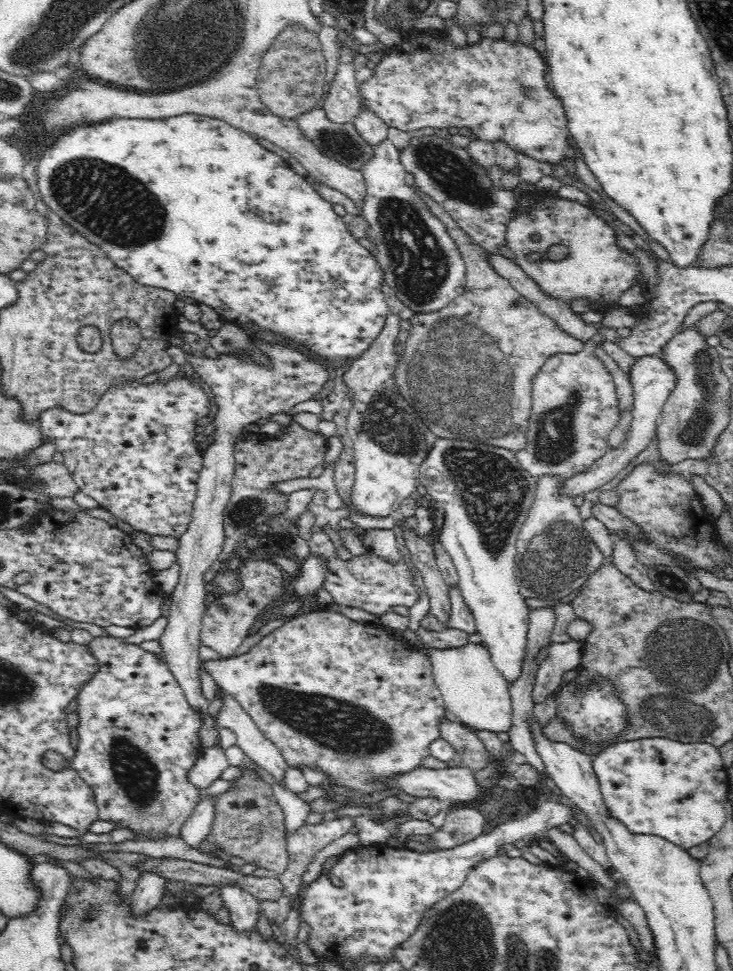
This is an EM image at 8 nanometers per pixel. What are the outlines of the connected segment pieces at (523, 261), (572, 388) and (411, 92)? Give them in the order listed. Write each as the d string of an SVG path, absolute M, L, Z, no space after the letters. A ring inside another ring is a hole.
M539 193L537 199L532 200L528 214L517 212L515 218L507 223L505 241L514 253L514 262L550 297L568 305L572 300L584 297L603 314L606 309L618 305L617 298L624 290L630 290L632 286L648 286L640 276L638 259L616 245L615 235L616 231L601 220L594 209L570 199ZM529 234L536 234L538 238L534 240ZM552 244L584 252L568 252L564 260L530 260L528 252L544 256Z
M578 351L577 353L554 353L550 355L544 364L540 367L540 370L535 374L531 380L531 416L527 422L527 444L526 448L515 452L516 459L523 470L528 471L532 476L538 478L542 475L558 475L562 481L569 479L571 476L584 472L590 468L596 460L600 460L606 452L610 452L610 446L607 444L607 437L609 433L618 425L620 419L620 413L622 410L618 409L616 391L612 375L604 366L604 363L598 359L595 354L590 352Z
M483 38L477 44L468 44L466 46L458 46L455 49L451 47L450 44L444 48L442 52L430 52L426 48L422 48L418 52L418 46L416 48L410 48L414 50L414 60L382 60L382 58L376 57L376 64L374 64L374 72L370 72L370 76L366 76L366 82L360 84L360 97L362 98L362 104L368 107L370 111L376 113L378 118L382 119L386 125L398 128L407 132L414 132L417 129L423 127L431 127L434 129L444 129L450 131L452 128L468 128L472 134L475 134L476 137L484 139L489 143L493 143L496 140L503 140L508 143L508 146L512 150L519 151L520 153L527 154L532 158L540 161L547 161L550 163L559 163L563 166L567 166L570 169L570 163L572 160L569 160L570 155L575 155L573 152L565 151L566 136L568 136L568 130L566 130L566 116L564 116L564 108L560 104L560 100L554 96L554 92L546 92L544 86L542 86L542 80L544 80L544 74L548 72L548 68L545 68L545 62L541 60L538 51L527 44L522 44L515 40L512 43L508 43L500 39L491 39Z

